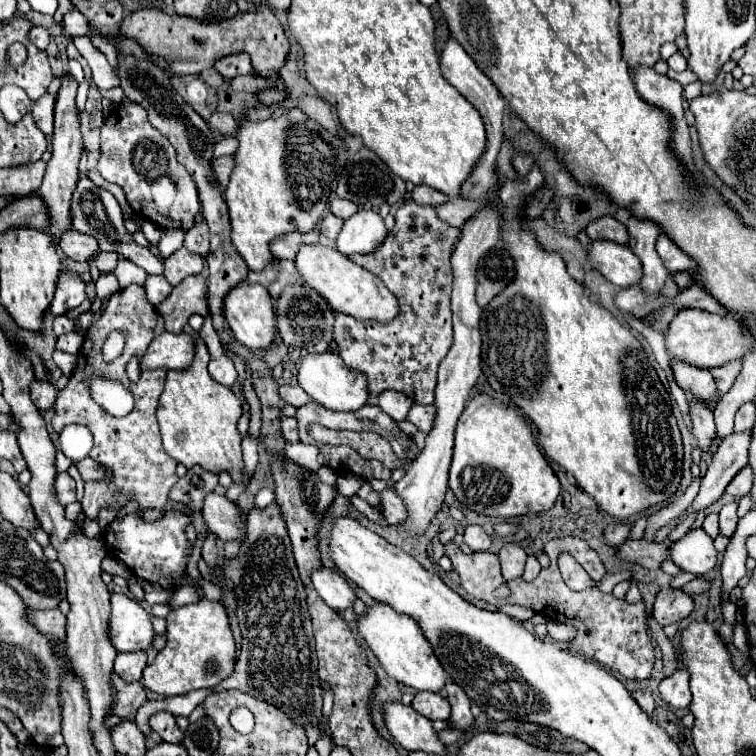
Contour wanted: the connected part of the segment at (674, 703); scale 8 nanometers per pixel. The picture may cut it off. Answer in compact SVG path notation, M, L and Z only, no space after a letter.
M679 669L671 677L663 679L659 683L659 695L673 709L687 709L689 703L691 703L691 691L689 691L689 675L687 675L687 671Z

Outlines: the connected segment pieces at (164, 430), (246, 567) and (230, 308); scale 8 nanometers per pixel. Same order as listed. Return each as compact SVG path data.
M189 325L185 333L193 337L195 357L191 367L183 371L167 371L165 387L159 399L157 421L163 437L163 449L183 463L187 469L193 465L207 467L209 471L231 471L233 481L241 481L243 475L243 457L241 457L241 437L237 433L237 421L241 417L241 403L231 393L231 389L219 385L207 371L211 359L205 343L199 339L199 333Z
M271 503L265 509L251 509L247 515L247 535L241 541L239 555L235 559L223 559L223 565L219 567L219 575L231 585L235 597L237 597L237 621L243 633L243 645L241 645L241 657L235 663L235 671L229 679L219 683L215 689L199 689L199 691L189 691L187 695L179 697L165 697L161 701L147 701L145 707L139 707L135 723L139 729L149 735L149 725L147 719L153 713L159 711L170 711L174 716L188 717L191 711L207 697L211 691L223 691L223 689L237 689L247 695L253 695L257 699L263 699L275 707L281 707L285 715L297 725L313 725L317 727L321 721L321 703L323 703L323 689L321 689L321 679L317 673L317 657L315 657L315 639L311 633L311 617L307 611L307 589L299 577L295 557L291 551L291 541L285 529L285 521L281 519L281 511L277 503Z
M247 281L239 283L237 287L233 287L223 303L223 315L229 323L229 327L233 329L237 341L241 345L245 345L247 349L267 349L273 341L275 335L275 327L277 327L277 317L273 311L273 301L267 295L267 289L263 289L263 285L251 285Z

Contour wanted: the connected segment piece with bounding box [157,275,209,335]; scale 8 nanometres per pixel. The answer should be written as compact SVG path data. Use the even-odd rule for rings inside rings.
M201 275L185 277L177 287L173 287L169 297L157 305L157 313L165 319L165 331L179 335L193 313L207 315L209 309L205 303L205 293L205 279Z

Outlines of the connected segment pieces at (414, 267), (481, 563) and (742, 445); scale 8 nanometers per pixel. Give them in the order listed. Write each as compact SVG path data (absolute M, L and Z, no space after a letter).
M413 199L405 201L403 207L395 211L395 227L383 241L379 249L375 249L369 255L351 255L349 259L375 277L379 277L387 289L397 297L399 301L399 315L391 323L375 323L371 321L359 321L355 317L335 313L335 327L333 327L333 341L339 347L339 355L345 361L347 367L363 371L367 375L367 387L371 395L379 395L385 389L393 389L399 393L409 395L415 403L431 405L433 403L433 391L437 385L437 369L439 363L445 359L447 351L453 343L453 327L451 327L451 265L449 255L453 251L453 245L459 237L459 229L443 223L433 207L423 207L415 203Z
M453 543L445 545L445 555L453 561L453 571L459 575L463 589L471 597L475 597L479 601L487 601L497 607L503 605L503 601L497 601L493 597L493 589L503 583L497 555L493 555L489 551L465 555Z
M743 431L743 433L731 433L727 439L723 439L719 443L717 451L711 457L711 465L709 465L709 469L701 481L699 495L695 497L695 501L691 503L691 507L683 515L679 515L677 519L669 521L667 525L663 525L661 529L655 531L655 535L653 535L655 543L665 543L669 533L681 521L685 521L691 513L699 513L699 511L707 509L709 505L713 505L723 495L725 487L735 477L735 473L739 473L747 465L749 441L751 441L751 431Z

